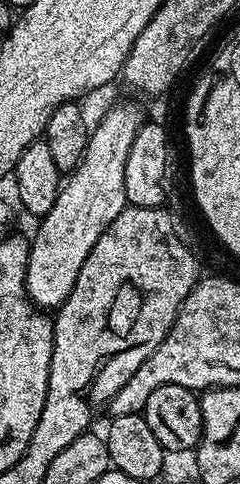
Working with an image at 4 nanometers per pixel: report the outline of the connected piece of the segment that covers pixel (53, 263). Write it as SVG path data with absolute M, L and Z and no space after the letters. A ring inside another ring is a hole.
M117 104L111 108L104 120L96 125L96 128L89 131L86 140L86 151L82 157L82 161L78 163L78 169L69 175L70 178L61 183L58 195L56 196L56 204L52 204L52 212L41 215L38 231L35 232L34 238L29 239L30 255L28 256L28 272L26 273L26 291L28 296L33 300L34 305L39 308L57 308L61 306L64 300L68 300L68 296L72 292L72 288L76 288L76 276L80 276L80 268L84 268L84 260L88 260L88 252L92 252L92 248L96 248L96 240L100 240L100 236L104 236L104 232L112 224L112 220L116 220L116 216L120 216L120 212L125 210L128 203L126 201L126 193L124 192L124 164L128 164L128 151L132 148L132 140L136 140L136 132L144 125L144 117L134 106L123 106Z

